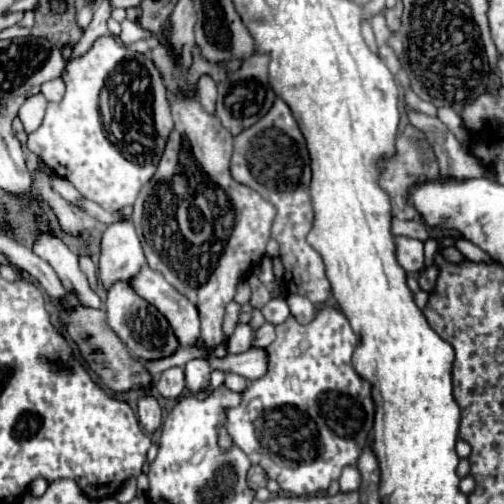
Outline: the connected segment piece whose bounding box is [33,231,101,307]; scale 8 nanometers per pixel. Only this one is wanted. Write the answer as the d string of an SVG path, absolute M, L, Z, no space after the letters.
M41 231L33 243L33 251L55 269L63 285L69 285L69 289L73 289L73 293L81 297L83 305L101 307L101 299L95 291L91 291L87 277L77 265L79 255L73 253L57 235L53 235L51 231Z

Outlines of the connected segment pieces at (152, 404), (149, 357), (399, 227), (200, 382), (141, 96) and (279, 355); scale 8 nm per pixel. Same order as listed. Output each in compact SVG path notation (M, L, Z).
M145 393L139 399L137 413L139 413L139 423L143 425L143 429L145 429L147 435L153 435L161 427L161 407L159 407L159 403L157 403L155 397L151 397L151 395Z
M119 281L117 285L111 285L111 289L107 291L105 309L107 309L111 329L121 337L121 341L125 341L127 349L135 357L139 357L143 361L155 361L155 359L169 357L179 349L179 339L175 337L167 319L145 299L137 297L137 293L133 293L129 289L127 281Z
M419 217L411 219L411 221L393 219L391 221L391 231L393 231L393 235L405 235L405 237L413 237L413 239L419 239L419 241L427 241L429 239L427 225Z
M199 357L199 359L191 359L187 365L185 365L185 385L187 389L191 389L193 393L201 391L203 387L209 385L209 375L211 375L211 365L205 357Z
M105 35L99 37L85 55L71 59L65 65L61 79L67 87L65 97L61 103L49 103L41 127L27 139L29 149L41 157L53 173L71 181L87 199L99 203L105 211L133 205L141 185L153 177L169 129L173 129L167 87L161 71L145 55L135 53L117 39Z
M323 307L307 325L289 317L285 323L277 325L275 331L277 339L265 351L267 373L249 383L237 407L227 409L227 433L253 465L261 465L269 479L279 483L281 491L291 495L313 495L317 491L327 491L331 481L339 479L343 467L357 463L357 457L367 445L375 415L371 385L353 367L351 359L357 347L357 335L341 309Z

